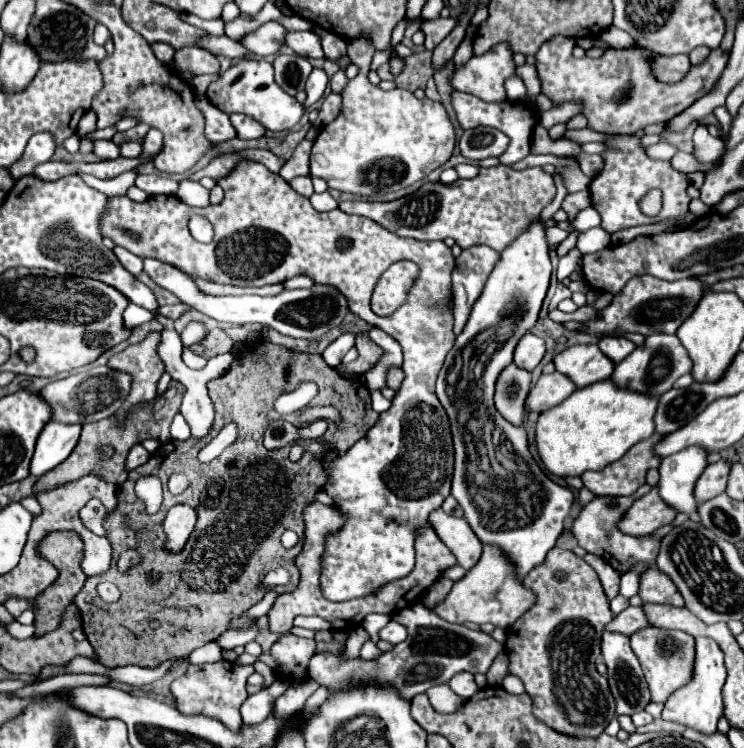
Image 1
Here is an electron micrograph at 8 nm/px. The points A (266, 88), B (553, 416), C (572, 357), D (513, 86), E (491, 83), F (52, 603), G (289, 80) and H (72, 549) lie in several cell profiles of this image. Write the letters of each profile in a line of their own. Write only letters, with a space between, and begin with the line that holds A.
A
B
C
D
E
F H
G

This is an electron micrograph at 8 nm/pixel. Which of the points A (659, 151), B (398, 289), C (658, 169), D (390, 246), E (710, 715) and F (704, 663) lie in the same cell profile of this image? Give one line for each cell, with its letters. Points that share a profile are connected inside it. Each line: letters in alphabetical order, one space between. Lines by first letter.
A
B
C
D
E F

